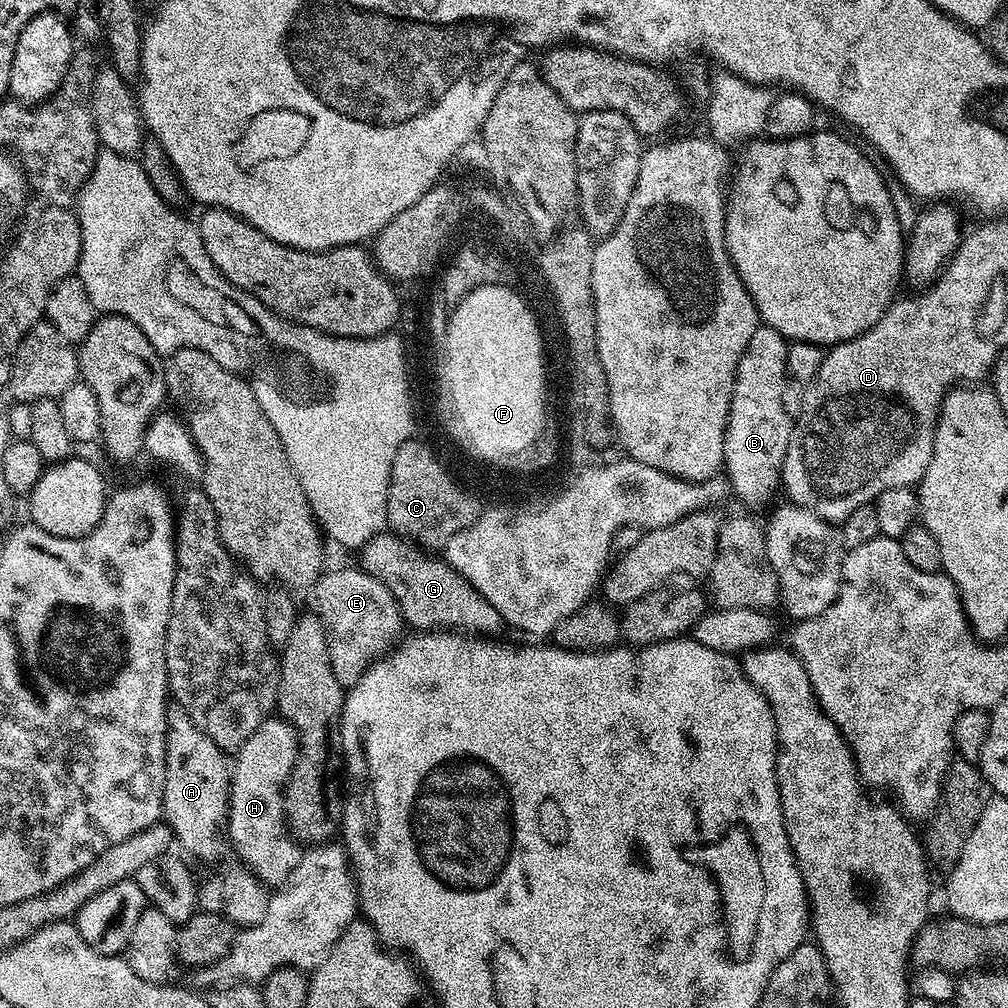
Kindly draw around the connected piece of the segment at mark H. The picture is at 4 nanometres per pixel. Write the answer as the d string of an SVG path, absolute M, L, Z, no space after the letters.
M269 718L246 738L246 742L235 753L236 765L230 768L230 791L228 793L228 813L226 821L226 840L230 848L236 851L241 865L249 868L266 886L282 886L298 866L302 855L301 845L292 835L288 826L288 817L284 815L284 788L288 785L290 774L296 765L296 755L300 752L300 743L294 726L285 720Z

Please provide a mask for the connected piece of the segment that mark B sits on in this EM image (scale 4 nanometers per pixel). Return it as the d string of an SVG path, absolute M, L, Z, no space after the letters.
M761 326L754 330L750 342L746 342L746 350L738 362L736 381L730 402L728 425L724 435L724 467L723 475L733 497L737 496L748 508L767 509L776 496L776 488L781 487L782 473L786 450L792 437L793 417L786 414L786 406L782 406L782 386L786 382L786 354L789 341L785 340L778 330Z

